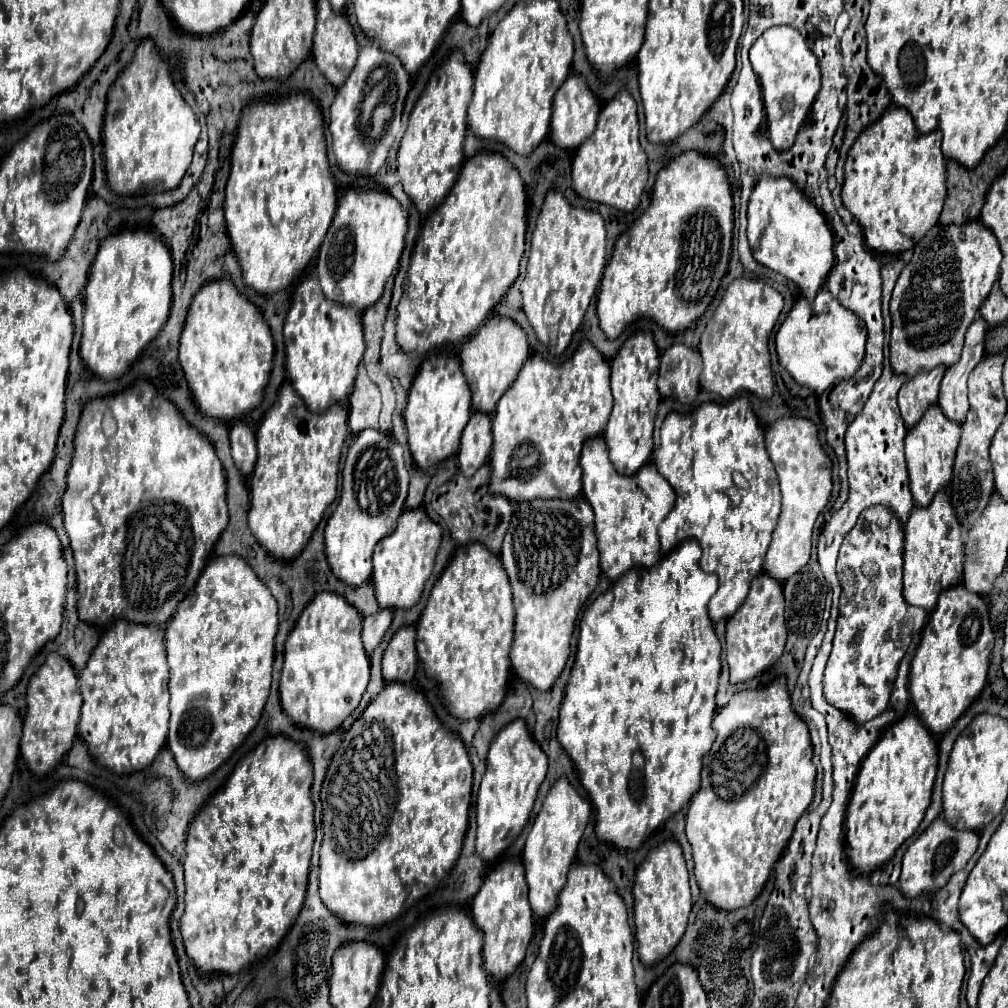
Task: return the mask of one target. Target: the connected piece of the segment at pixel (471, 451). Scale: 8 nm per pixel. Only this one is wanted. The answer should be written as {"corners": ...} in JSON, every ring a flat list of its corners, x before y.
{"corners":[[479,410,471,412,471,418,463,430,461,446,459,446,459,466,465,476,473,476,473,472,485,464,491,450,491,416]]}

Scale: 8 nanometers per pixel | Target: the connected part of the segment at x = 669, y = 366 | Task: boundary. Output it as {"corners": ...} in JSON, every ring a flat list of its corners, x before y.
{"corners":[[685,344,669,346,661,356,659,370,659,392,665,398,679,402,693,402,699,392,699,374,703,362,697,350]]}

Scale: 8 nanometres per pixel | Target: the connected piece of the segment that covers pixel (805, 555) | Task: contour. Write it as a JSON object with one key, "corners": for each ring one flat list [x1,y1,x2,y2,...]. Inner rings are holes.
{"corners":[[781,418,769,426,765,432,765,446,771,462,775,464,779,486,781,486,781,514,777,528,773,532,771,544,767,548,763,570,775,580,783,582,795,572,799,572,811,554,811,530,831,496,831,460,823,452,817,426,807,418]]}

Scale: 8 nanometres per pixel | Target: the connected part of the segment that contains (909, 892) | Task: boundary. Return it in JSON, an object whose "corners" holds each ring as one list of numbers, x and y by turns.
{"corners":[[943,816,935,818,931,826,907,848,903,854,901,864,901,878,899,886,905,896,919,896,921,892,941,888,955,872,959,872,967,860,975,854,979,846,979,834,977,832,965,832,949,826]]}

